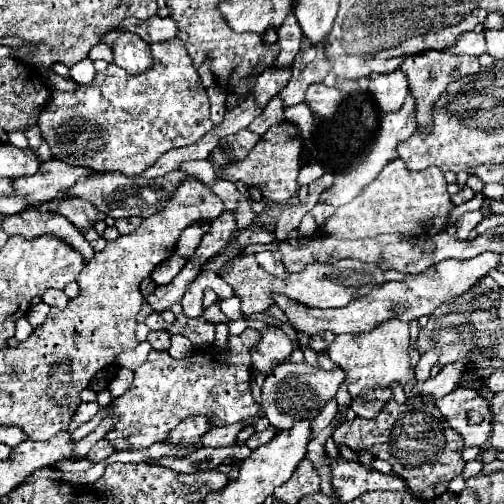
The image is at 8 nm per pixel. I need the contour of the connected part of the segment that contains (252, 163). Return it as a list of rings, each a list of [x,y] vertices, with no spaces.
[[[282,121],[278,125],[272,125],[262,135],[262,141],[259,141],[249,153],[248,159],[242,159],[240,163],[230,163],[226,169],[222,169],[218,173],[218,177],[228,179],[228,181],[242,181],[244,185],[258,187],[266,199],[270,199],[274,203],[286,203],[298,191],[296,179],[298,179],[301,167],[302,141],[298,129],[292,123]]]

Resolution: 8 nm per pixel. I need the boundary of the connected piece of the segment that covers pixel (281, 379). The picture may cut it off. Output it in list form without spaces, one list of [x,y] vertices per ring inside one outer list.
[[[306,361],[282,363],[272,371],[272,375],[264,379],[262,395],[260,395],[262,413],[276,429],[288,429],[292,427],[292,423],[300,419],[314,419],[320,413],[320,409],[326,405],[326,401],[330,401],[336,395],[342,381],[344,381],[344,371],[340,371],[340,367],[336,367],[334,371],[324,371],[308,365]]]

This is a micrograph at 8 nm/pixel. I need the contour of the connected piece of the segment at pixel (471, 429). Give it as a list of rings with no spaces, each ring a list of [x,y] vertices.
[[[456,389],[456,391],[448,393],[448,395],[444,395],[440,401],[436,401],[436,407],[446,417],[448,425],[458,435],[462,435],[464,447],[484,447],[486,445],[488,435],[492,431],[492,413],[490,413],[488,401],[482,395],[478,395],[472,389]]]

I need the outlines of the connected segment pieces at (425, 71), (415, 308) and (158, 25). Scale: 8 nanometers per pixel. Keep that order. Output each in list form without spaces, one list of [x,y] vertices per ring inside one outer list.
[[[422,51],[418,55],[408,55],[404,59],[404,63],[400,65],[400,71],[406,75],[408,91],[416,101],[416,123],[418,123],[416,135],[428,137],[432,133],[434,103],[438,101],[438,97],[442,95],[446,85],[464,77],[464,75],[478,73],[480,63],[478,63],[478,57],[474,57],[474,55],[452,55],[452,53],[440,53],[440,51]]]
[[[490,251],[480,253],[472,259],[446,259],[436,265],[438,277],[426,277],[420,273],[402,283],[390,281],[390,283],[376,287],[376,291],[372,291],[372,295],[368,295],[364,299],[354,299],[352,303],[348,303],[342,309],[314,309],[308,305],[300,305],[298,301],[288,299],[286,295],[280,295],[280,293],[274,293],[272,297],[274,297],[274,303],[292,321],[292,325],[310,337],[318,331],[332,331],[336,335],[364,333],[364,331],[372,331],[372,327],[378,327],[380,323],[384,323],[392,317],[412,321],[412,319],[418,319],[424,315],[432,315],[440,305],[444,305],[444,303],[452,301],[454,297],[462,295],[464,291],[468,291],[480,277],[484,277],[496,265],[498,265],[498,253],[490,253]]]
[[[150,17],[146,21],[138,21],[138,19],[126,19],[126,23],[120,25],[120,29],[124,31],[130,31],[130,33],[136,33],[140,35],[144,41],[148,43],[164,43],[164,41],[170,41],[176,37],[178,33],[178,25],[176,21],[172,21],[170,17]]]

